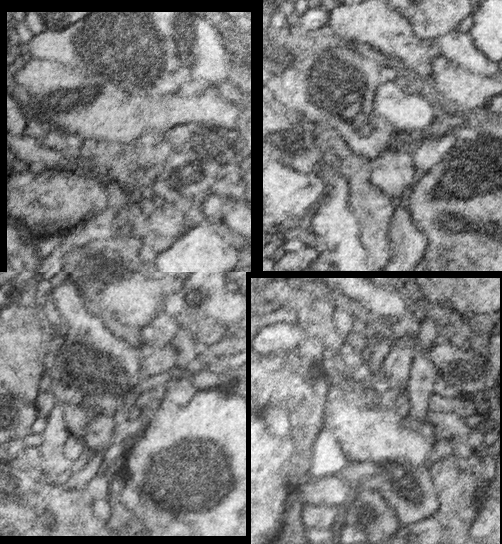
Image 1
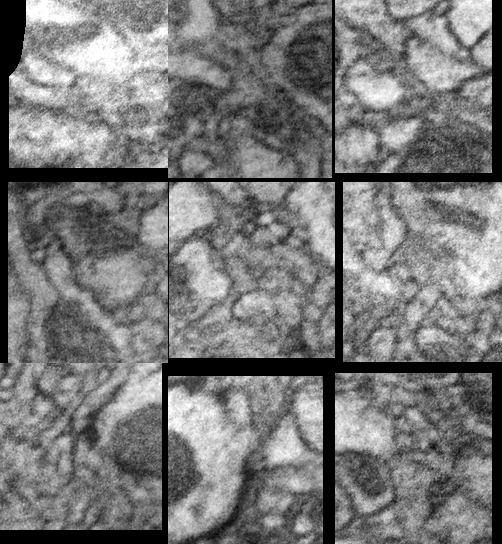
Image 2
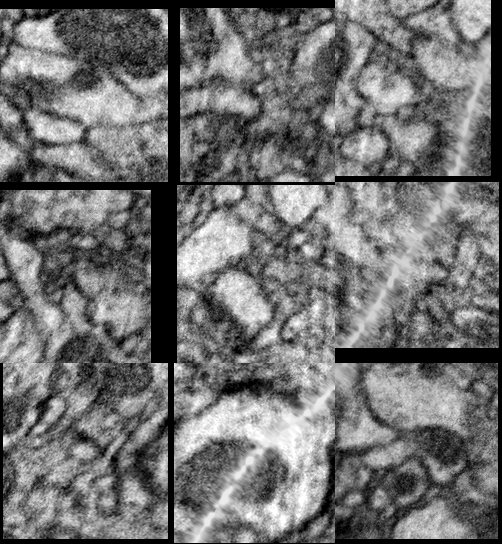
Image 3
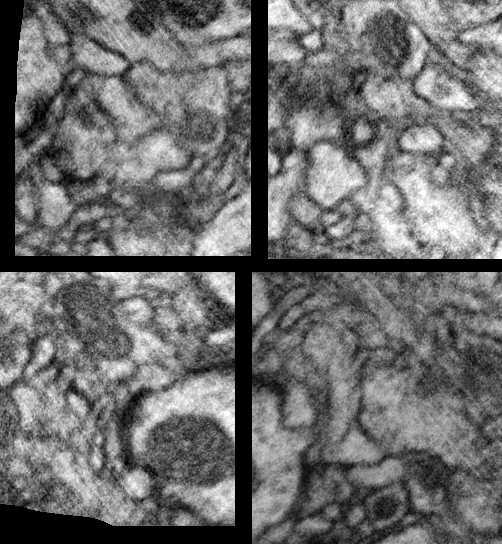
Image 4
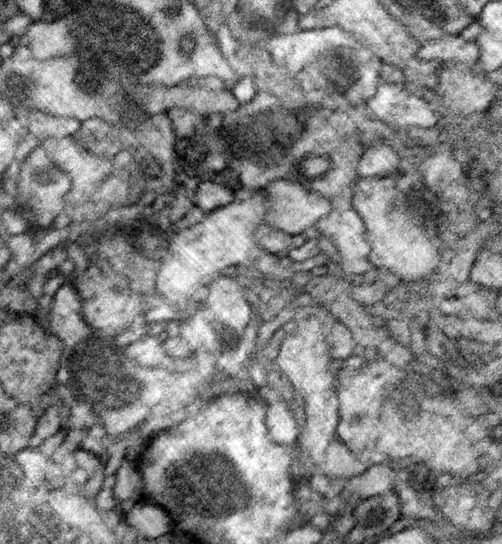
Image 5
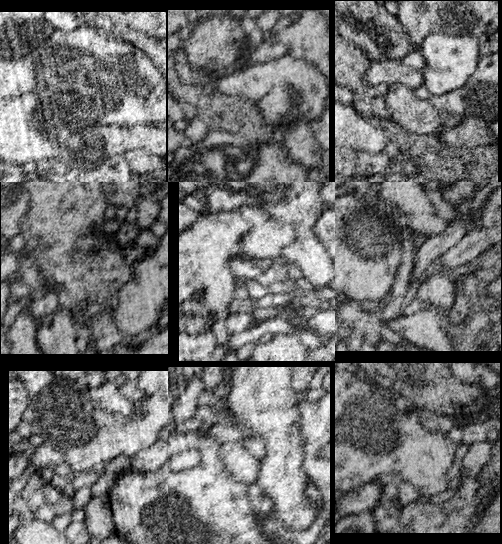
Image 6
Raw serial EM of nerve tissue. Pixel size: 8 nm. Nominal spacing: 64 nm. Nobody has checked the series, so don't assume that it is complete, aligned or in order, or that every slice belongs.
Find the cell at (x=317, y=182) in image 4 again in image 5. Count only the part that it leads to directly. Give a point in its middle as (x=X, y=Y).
(x=294, y=209)

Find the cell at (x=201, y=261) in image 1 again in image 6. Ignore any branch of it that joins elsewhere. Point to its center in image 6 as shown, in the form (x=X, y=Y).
(x=198, y=261)

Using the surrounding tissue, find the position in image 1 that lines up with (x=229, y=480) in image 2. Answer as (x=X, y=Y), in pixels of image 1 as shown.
(x=273, y=495)

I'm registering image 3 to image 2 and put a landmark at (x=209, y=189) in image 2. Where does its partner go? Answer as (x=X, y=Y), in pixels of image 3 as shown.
(x=238, y=219)

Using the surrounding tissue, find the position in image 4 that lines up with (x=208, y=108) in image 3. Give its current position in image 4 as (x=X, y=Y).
(x=244, y=55)

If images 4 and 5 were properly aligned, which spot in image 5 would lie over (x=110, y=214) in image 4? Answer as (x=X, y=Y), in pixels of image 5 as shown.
(x=71, y=256)

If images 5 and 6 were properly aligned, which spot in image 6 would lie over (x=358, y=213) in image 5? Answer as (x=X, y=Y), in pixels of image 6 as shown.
(x=320, y=241)

